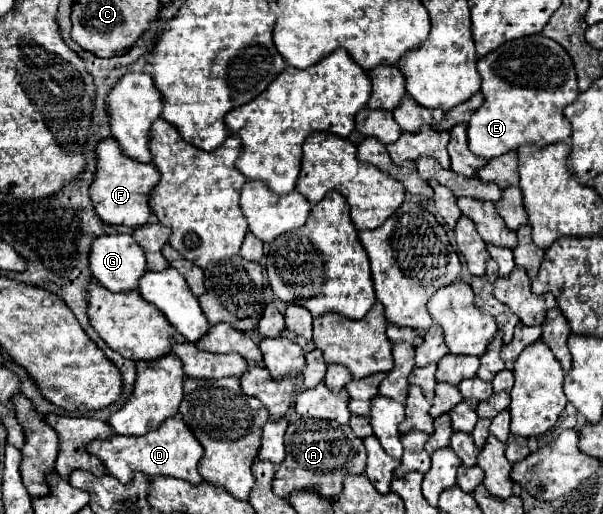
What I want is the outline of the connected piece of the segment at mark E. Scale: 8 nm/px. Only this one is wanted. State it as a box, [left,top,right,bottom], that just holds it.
[467,34,579,160]

